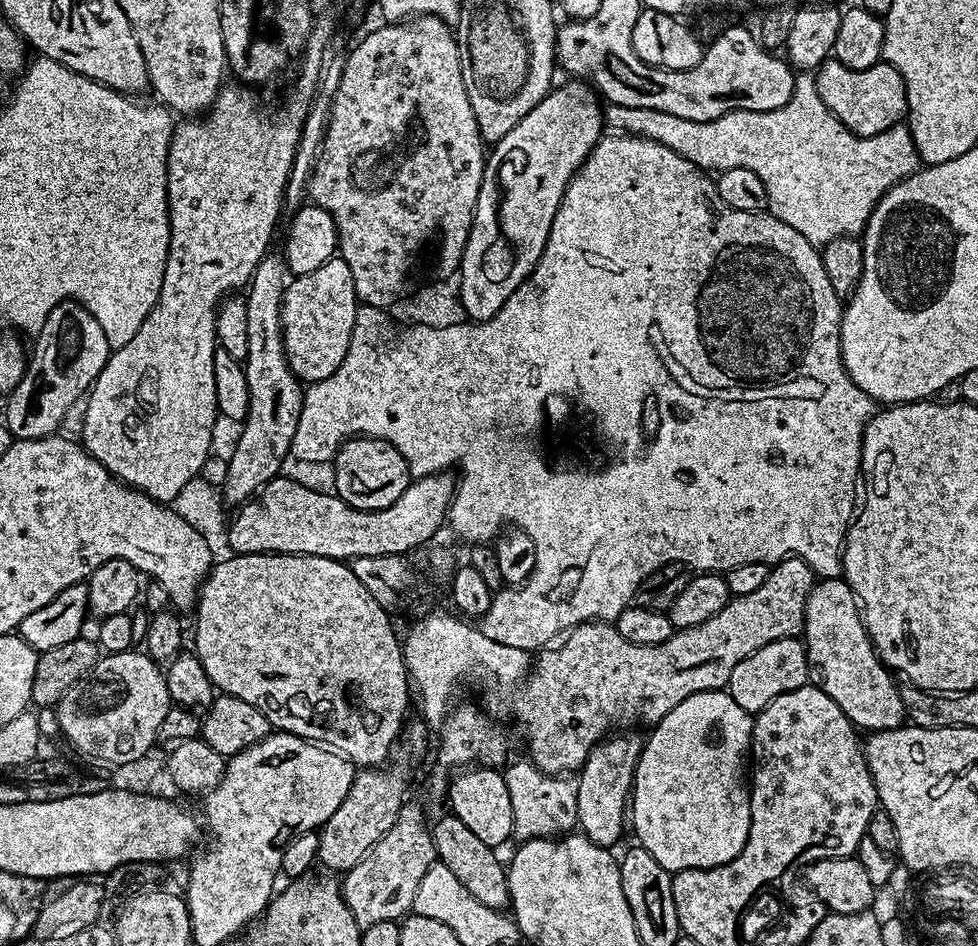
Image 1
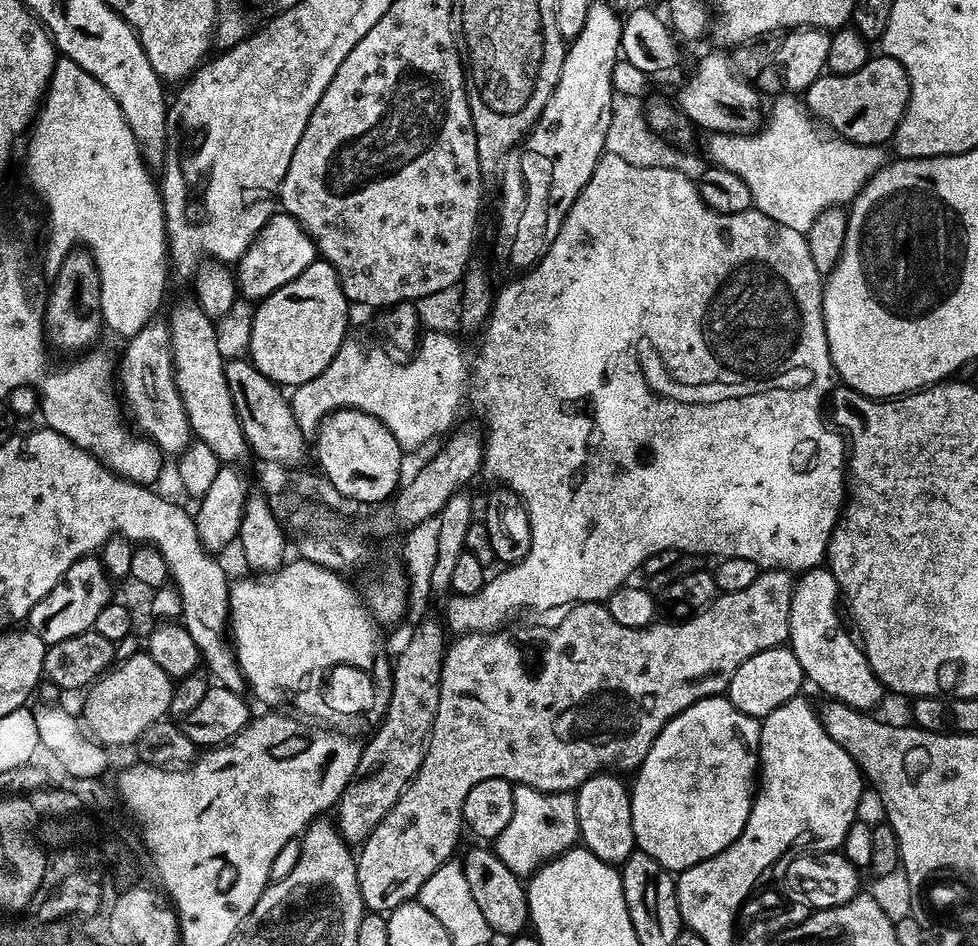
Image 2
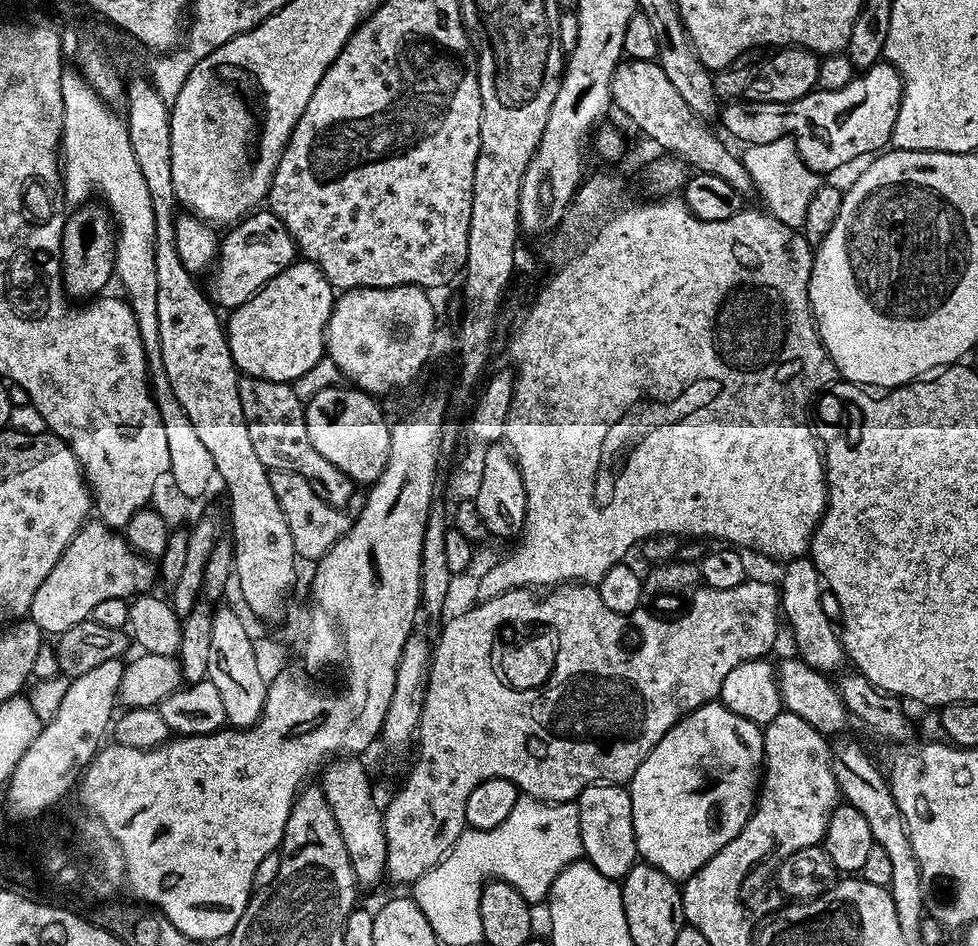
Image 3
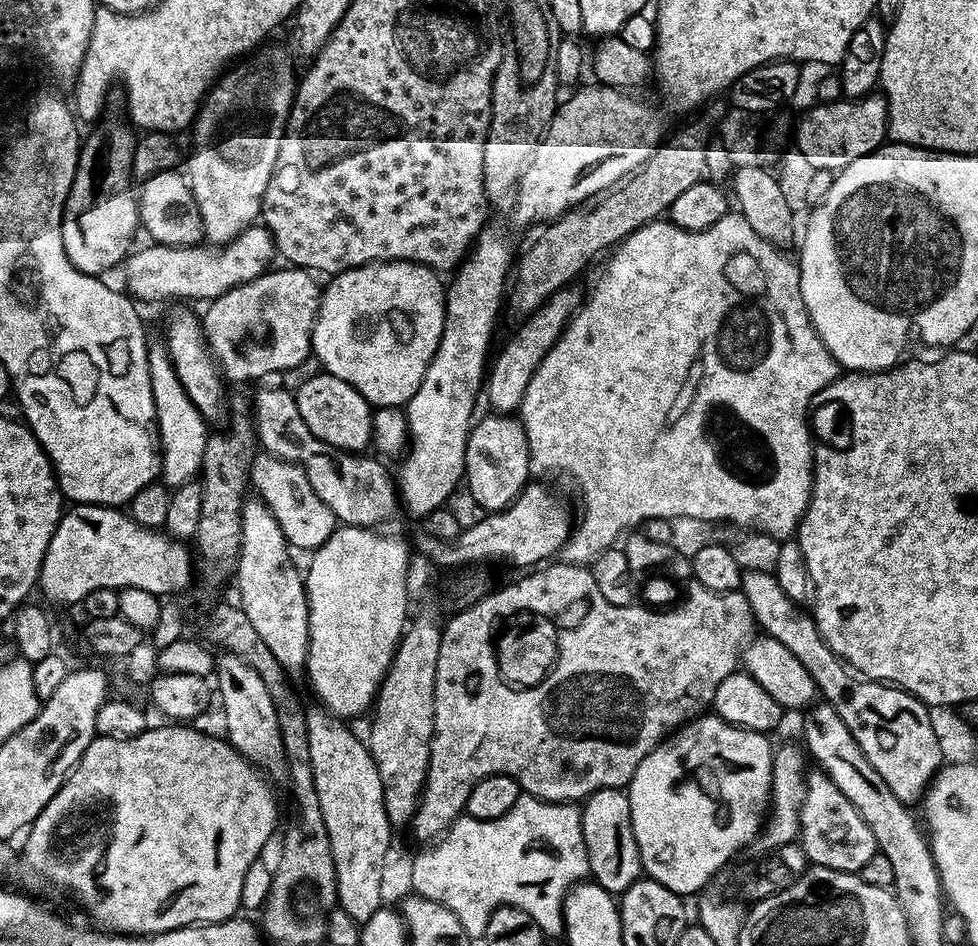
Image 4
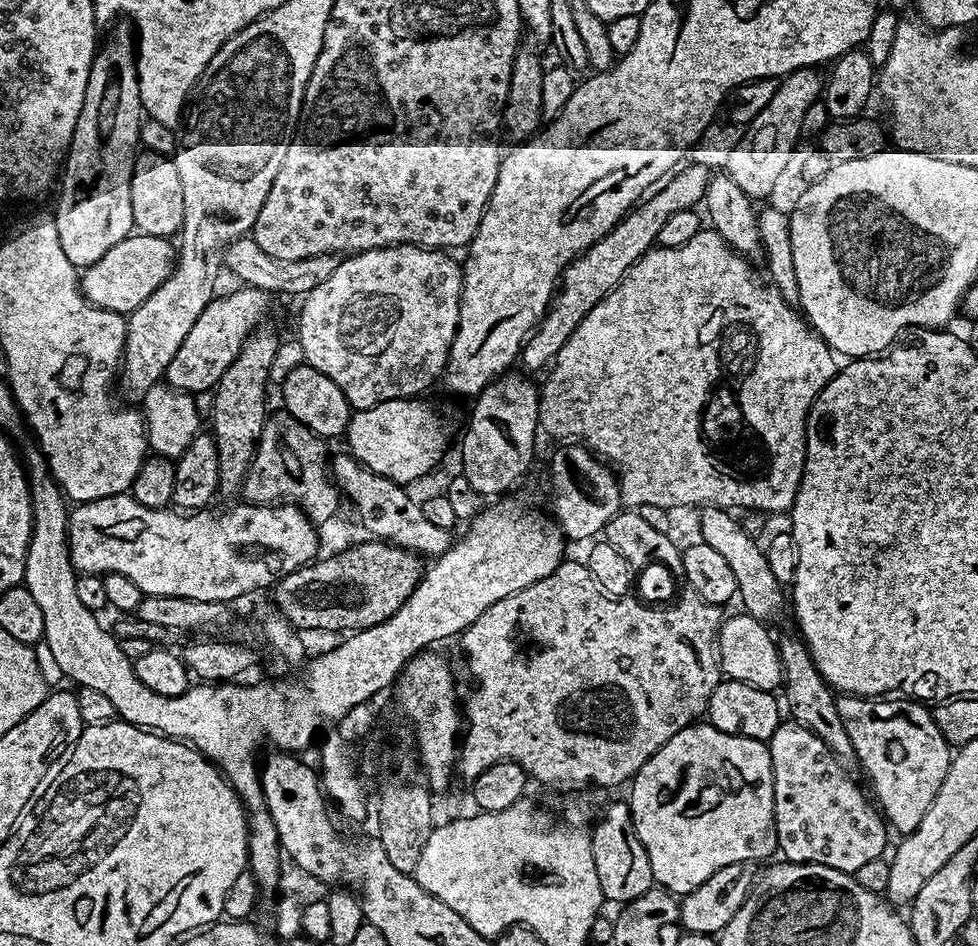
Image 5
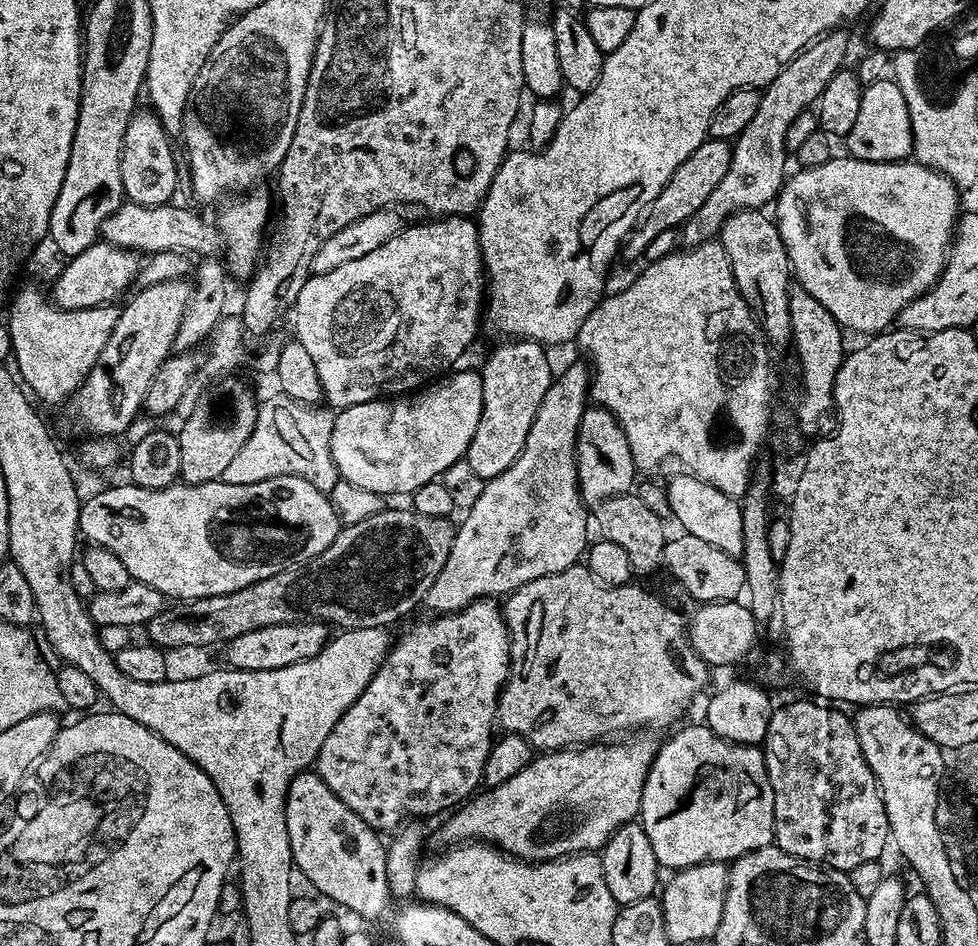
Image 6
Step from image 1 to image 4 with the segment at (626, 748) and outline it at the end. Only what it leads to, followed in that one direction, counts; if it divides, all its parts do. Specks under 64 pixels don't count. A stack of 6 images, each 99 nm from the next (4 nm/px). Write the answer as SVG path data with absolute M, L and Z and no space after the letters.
M603 788L587 797L580 808L580 821L591 879L610 893L623 894L642 876L640 851L634 838L627 791L623 788Z

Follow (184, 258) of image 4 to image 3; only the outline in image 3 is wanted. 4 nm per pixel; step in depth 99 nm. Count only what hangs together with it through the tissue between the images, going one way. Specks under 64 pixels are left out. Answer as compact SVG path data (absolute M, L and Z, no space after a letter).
M257 210L245 216L240 223L231 225L225 232L228 233L225 236L223 233L219 241L216 262L210 272L212 281L206 284L206 291L213 304L231 310L260 292L266 282L282 274L282 270L294 263L298 253L286 226L282 226L276 215L267 210Z

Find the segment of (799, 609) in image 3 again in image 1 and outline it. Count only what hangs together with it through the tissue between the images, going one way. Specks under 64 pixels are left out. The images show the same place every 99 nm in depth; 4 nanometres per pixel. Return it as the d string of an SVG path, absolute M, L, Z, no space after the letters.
M843 578L835 580L817 579L810 590L810 598L806 598L806 614L804 615L804 630L802 639L805 648L808 649L808 666L814 677L816 687L820 688L850 718L850 722L857 729L865 733L881 732L891 728L901 727L905 723L904 703L900 697L900 688L895 684L893 673L880 661L880 655L872 645L868 637L868 631L864 628L862 609L856 599L856 595L850 590L850 586Z

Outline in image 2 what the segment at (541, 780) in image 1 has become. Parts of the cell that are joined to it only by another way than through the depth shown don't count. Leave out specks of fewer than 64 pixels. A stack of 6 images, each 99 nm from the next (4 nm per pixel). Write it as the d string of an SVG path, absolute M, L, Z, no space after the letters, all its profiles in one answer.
M517 784L514 787L514 814L510 814L506 830L496 837L494 851L506 866L510 866L514 875L527 878L548 861L577 847L579 835L576 798L572 792L543 792Z

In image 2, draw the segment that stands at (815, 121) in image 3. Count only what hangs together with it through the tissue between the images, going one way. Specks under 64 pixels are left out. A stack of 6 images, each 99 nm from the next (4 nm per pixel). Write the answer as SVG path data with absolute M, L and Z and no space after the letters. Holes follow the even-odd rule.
M712 52L709 56L704 56L700 60L700 65L692 72L692 77L685 82L680 88L680 104L679 111L682 113L683 119L686 121L693 120L700 128L705 128L705 133L725 132L726 134L734 134L735 136L747 136L749 132L756 131L762 123L762 112L760 116L760 100L759 95L751 96L744 89L746 86L745 79L738 76L734 71L731 59L727 55L723 56L720 52ZM883 54L873 55L854 74L825 72L804 93L805 107L821 123L853 144L884 146L895 137L910 98L910 82L902 62Z

